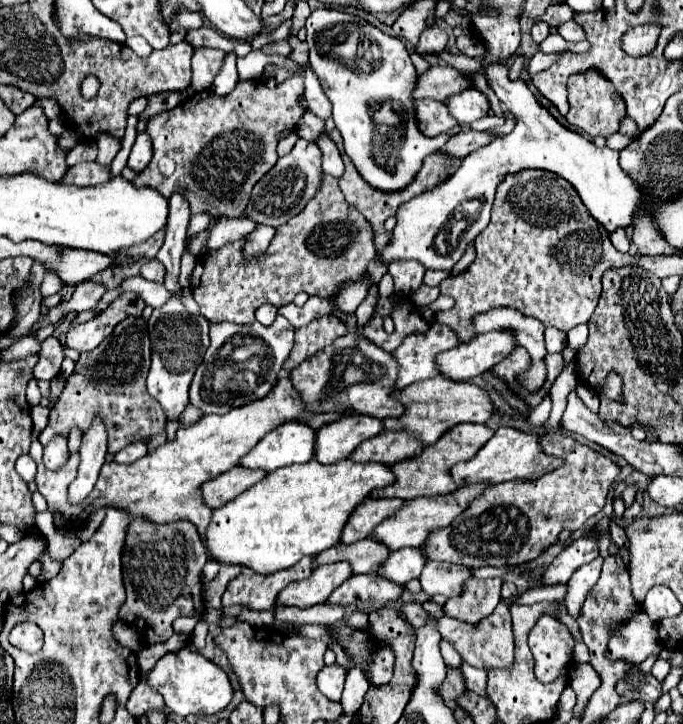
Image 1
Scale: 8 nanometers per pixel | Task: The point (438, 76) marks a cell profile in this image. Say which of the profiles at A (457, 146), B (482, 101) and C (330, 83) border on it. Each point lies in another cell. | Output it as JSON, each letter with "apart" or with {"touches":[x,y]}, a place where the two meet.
{"A":"apart","B":{"touches":[456,93]},"C":{"touches":[414,88]}}

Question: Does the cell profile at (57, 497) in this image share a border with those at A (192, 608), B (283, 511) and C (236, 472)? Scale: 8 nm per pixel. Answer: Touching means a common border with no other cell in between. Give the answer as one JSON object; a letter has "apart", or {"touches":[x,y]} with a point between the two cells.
{"A":{"touches":[170,522]},"B":{"touches":[208,522]},"C":{"touches":[210,480]}}

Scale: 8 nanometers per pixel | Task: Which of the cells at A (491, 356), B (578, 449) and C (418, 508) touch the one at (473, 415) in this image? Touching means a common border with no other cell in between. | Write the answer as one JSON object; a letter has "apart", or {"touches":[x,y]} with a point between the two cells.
{"A":{"touches":[453,378]},"B":"apart","C":"apart"}

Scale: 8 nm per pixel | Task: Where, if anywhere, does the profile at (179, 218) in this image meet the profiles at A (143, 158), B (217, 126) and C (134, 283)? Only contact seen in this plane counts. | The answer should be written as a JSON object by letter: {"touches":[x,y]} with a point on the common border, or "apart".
{"A":"apart","B":{"touches":[186,197]},"C":{"touches":[167,289]}}

